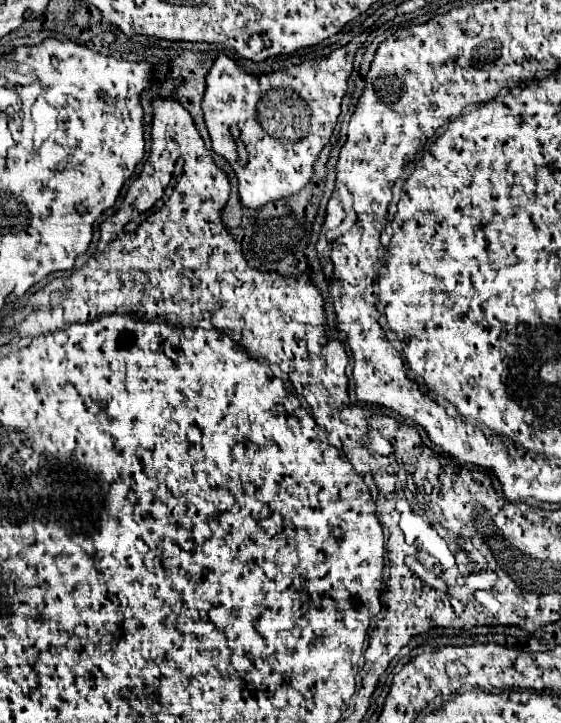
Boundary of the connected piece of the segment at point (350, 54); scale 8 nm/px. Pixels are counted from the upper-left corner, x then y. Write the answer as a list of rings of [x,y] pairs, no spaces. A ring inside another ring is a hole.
[[[339,47],[331,55],[305,61],[301,65],[277,69],[273,73],[255,77],[241,71],[233,59],[219,55],[207,75],[207,91],[203,97],[205,125],[211,135],[213,151],[229,161],[239,179],[241,205],[249,209],[259,209],[277,199],[297,193],[303,185],[309,183],[313,175],[313,165],[321,149],[329,143],[333,127],[341,113],[341,101],[347,93],[347,81],[353,71],[355,49]]]

